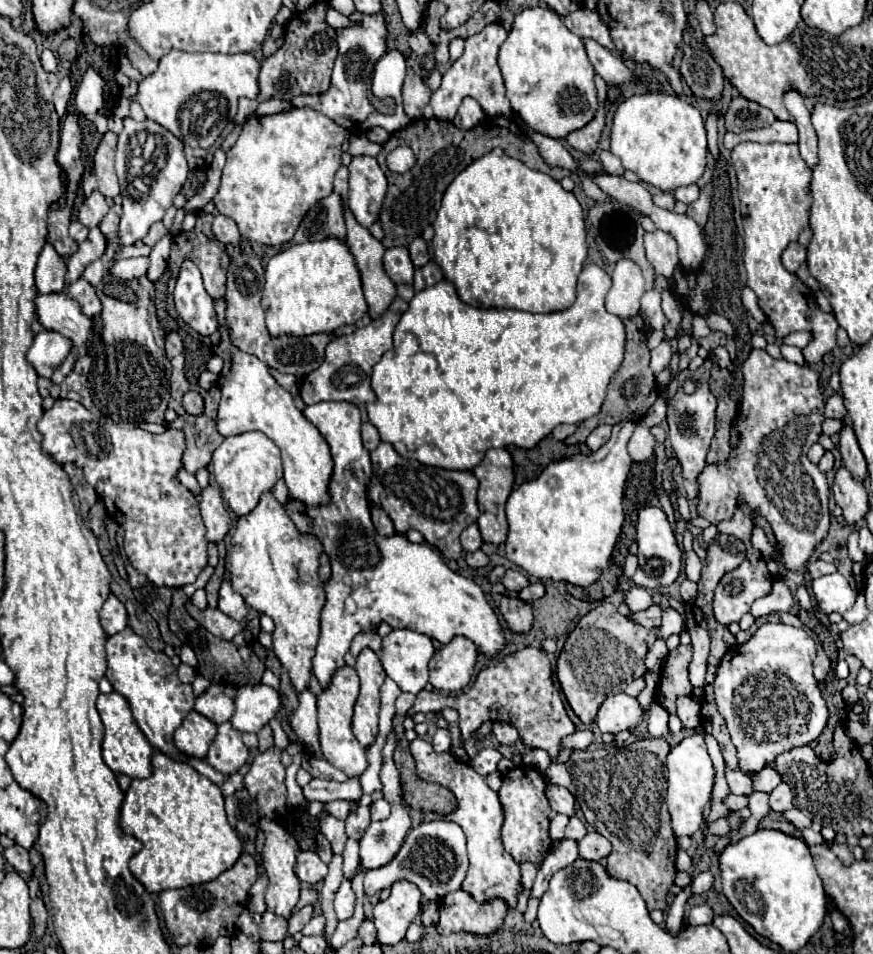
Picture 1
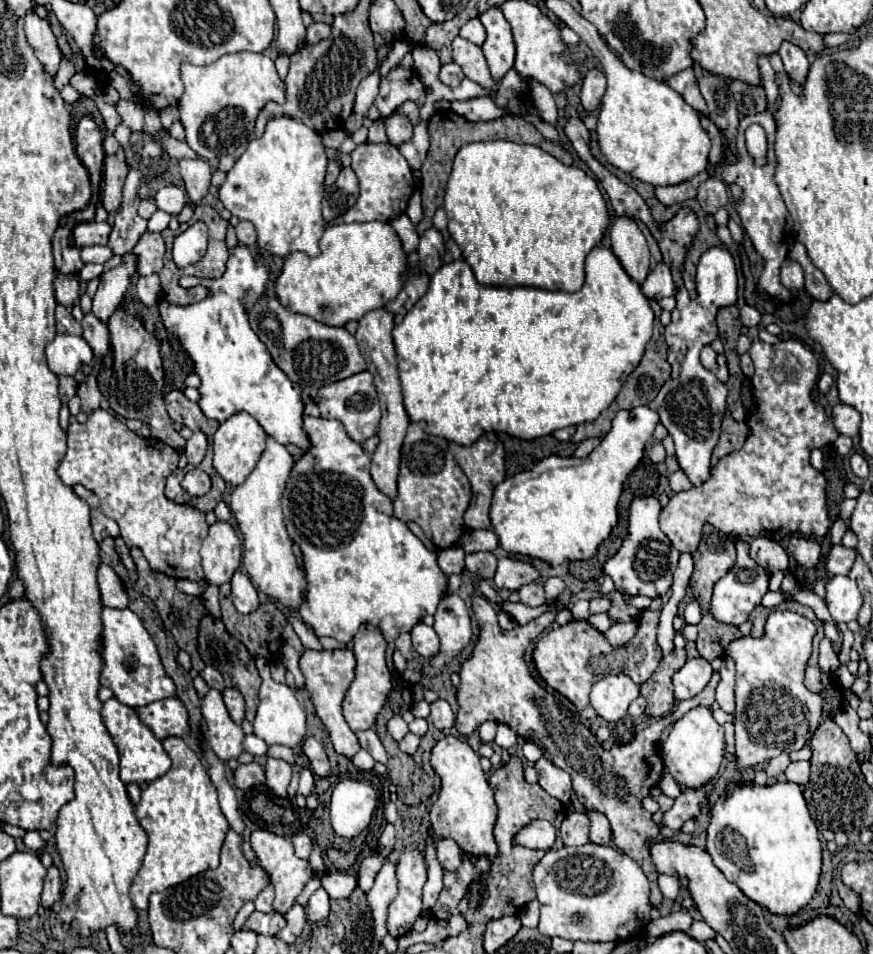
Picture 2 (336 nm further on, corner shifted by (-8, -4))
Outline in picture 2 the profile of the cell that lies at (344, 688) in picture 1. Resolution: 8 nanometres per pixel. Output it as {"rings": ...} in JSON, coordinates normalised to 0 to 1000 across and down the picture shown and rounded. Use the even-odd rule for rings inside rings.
{"rings":[[[349,681],[345,686],[342,698],[345,698],[345,704],[349,709],[349,721],[354,723],[361,746],[368,753],[368,757],[375,761],[384,788],[393,790],[397,795],[404,795],[414,782],[411,782],[407,767],[397,761],[393,746],[391,746],[393,732],[395,732],[395,727],[397,727],[397,723],[407,711],[407,688],[404,688],[404,683],[402,681],[370,681],[370,683]]]}

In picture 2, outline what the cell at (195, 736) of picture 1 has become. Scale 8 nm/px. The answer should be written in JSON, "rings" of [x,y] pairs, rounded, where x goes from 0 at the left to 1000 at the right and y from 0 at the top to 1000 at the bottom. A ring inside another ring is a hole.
{"rings":[[[205,732],[173,736],[171,740],[157,742],[157,746],[162,757],[173,763],[180,776],[189,776],[194,771],[214,774],[219,767],[214,744],[210,736],[205,736]]]}

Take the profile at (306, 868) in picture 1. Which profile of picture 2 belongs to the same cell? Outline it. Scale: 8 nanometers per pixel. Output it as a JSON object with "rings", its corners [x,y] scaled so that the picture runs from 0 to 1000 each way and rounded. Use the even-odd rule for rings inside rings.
{"rings":[[[342,872],[342,874],[338,874],[338,876],[333,878],[333,883],[336,883],[336,887],[338,887],[338,895],[340,895],[342,899],[347,899],[347,901],[354,901],[354,897],[356,897],[356,893],[359,893],[359,883],[356,883],[356,878],[354,878],[352,874]]]}

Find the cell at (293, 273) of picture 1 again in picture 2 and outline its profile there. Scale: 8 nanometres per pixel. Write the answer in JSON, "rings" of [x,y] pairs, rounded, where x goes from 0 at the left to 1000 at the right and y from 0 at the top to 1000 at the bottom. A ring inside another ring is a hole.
{"rings":[[[443,233],[375,237],[365,260],[368,266],[361,270],[333,264],[315,294],[315,308],[333,327],[349,329],[375,342],[395,342],[400,335],[414,335],[416,329],[441,321],[462,302],[466,268]]]}

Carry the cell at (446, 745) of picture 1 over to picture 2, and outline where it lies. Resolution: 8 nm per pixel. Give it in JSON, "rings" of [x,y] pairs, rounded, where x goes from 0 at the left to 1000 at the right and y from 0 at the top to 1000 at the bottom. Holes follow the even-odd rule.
{"rings":[[[503,732],[501,736],[494,738],[494,755],[496,755],[496,759],[498,759],[501,765],[512,767],[512,765],[517,765],[519,759],[521,759],[521,748],[519,748],[517,740],[514,740],[510,734]]]}

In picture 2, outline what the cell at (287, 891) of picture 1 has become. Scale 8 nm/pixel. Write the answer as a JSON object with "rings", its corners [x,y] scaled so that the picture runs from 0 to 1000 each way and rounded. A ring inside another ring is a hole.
{"rings":[[[292,870],[292,872],[288,874],[285,883],[288,883],[290,893],[292,893],[294,899],[297,899],[297,906],[308,914],[310,925],[313,925],[313,929],[315,929],[313,954],[320,956],[320,958],[329,958],[329,954],[338,948],[338,941],[345,937],[345,933],[349,931],[349,927],[359,920],[359,914],[356,914],[354,904],[338,897],[336,885],[333,885],[329,878],[317,876],[317,874],[308,872],[308,870]]]}

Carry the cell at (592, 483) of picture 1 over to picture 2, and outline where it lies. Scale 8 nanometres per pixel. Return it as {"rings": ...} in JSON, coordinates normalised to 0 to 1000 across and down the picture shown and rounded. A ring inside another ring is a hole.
{"rings":[[[732,426],[727,430],[711,430],[702,438],[702,447],[695,457],[672,480],[627,478],[608,493],[595,495],[567,509],[562,526],[562,549],[572,562],[572,570],[576,572],[576,577],[585,581],[617,585],[629,593],[640,593],[649,587],[656,589],[679,585],[707,549],[707,526],[714,516],[714,505],[737,480],[739,465],[746,461],[753,444],[755,434],[741,426]]]}

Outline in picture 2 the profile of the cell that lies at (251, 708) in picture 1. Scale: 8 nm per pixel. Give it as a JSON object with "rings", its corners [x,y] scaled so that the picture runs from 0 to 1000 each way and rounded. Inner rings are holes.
{"rings":[[[290,688],[290,692],[292,692],[292,698],[297,702],[297,709],[301,711],[299,721],[297,721],[297,742],[294,742],[294,751],[290,755],[290,769],[301,774],[308,782],[324,780],[324,782],[336,784],[349,771],[349,746],[347,746],[345,738],[340,736],[338,725],[329,717],[320,717],[310,711],[306,692],[299,688]]]}

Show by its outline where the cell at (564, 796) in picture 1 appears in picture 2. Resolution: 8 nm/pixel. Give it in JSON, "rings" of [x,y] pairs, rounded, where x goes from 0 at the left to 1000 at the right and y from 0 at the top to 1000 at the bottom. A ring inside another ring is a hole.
{"rings":[[[620,795],[615,801],[613,801],[613,807],[617,811],[617,824],[631,832],[633,836],[643,839],[645,843],[652,843],[654,839],[654,832],[656,832],[656,826],[654,826],[654,816],[649,809],[636,805],[629,797]]]}

